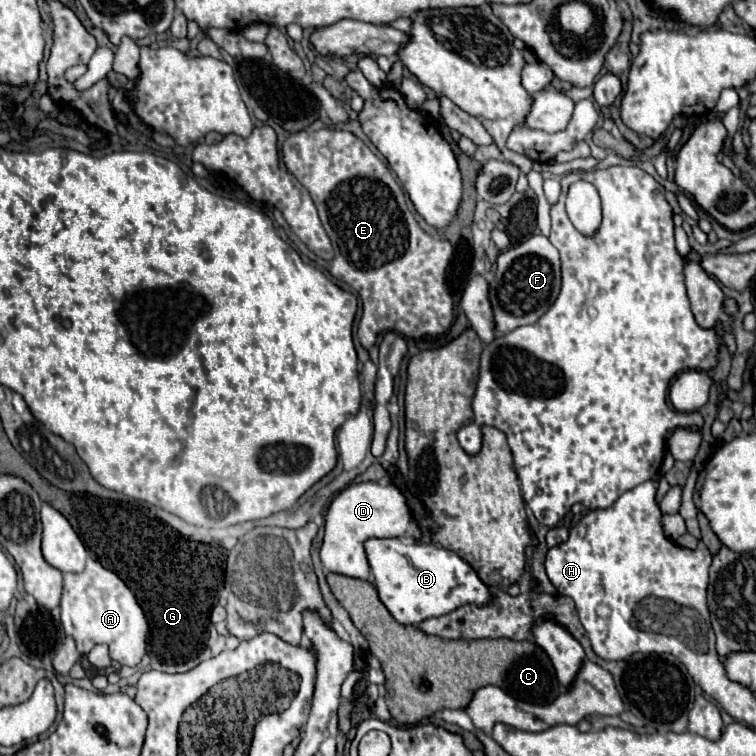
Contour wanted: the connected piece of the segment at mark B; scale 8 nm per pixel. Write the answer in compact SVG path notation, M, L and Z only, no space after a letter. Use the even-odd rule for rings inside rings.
M372 538L366 540L364 548L368 554L380 600L400 624L418 626L422 620L444 616L464 604L486 606L494 602L494 594L478 578L470 564L442 546L406 542L400 538Z

